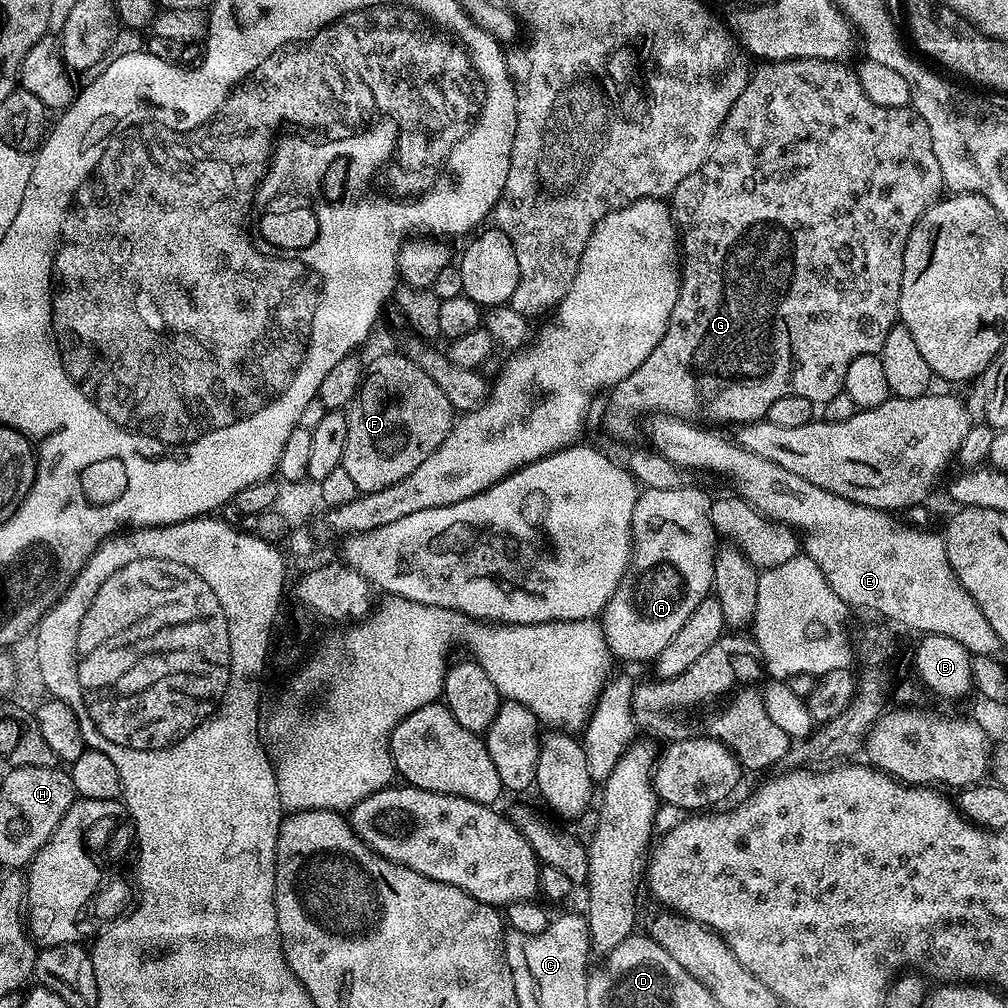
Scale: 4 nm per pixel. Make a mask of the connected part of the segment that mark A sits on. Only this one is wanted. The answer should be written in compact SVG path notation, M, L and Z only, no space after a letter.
M683 486L670 490L644 488L637 495L632 515L632 544L628 565L602 613L602 627L608 650L617 661L655 661L659 652L666 650L666 642L670 642L670 638L674 638L674 634L682 630L686 618L690 618L690 614L698 610L703 600L709 599L714 588L714 562L718 555L717 549L712 549L718 544L710 518L712 501L713 497L707 496L702 489Z

